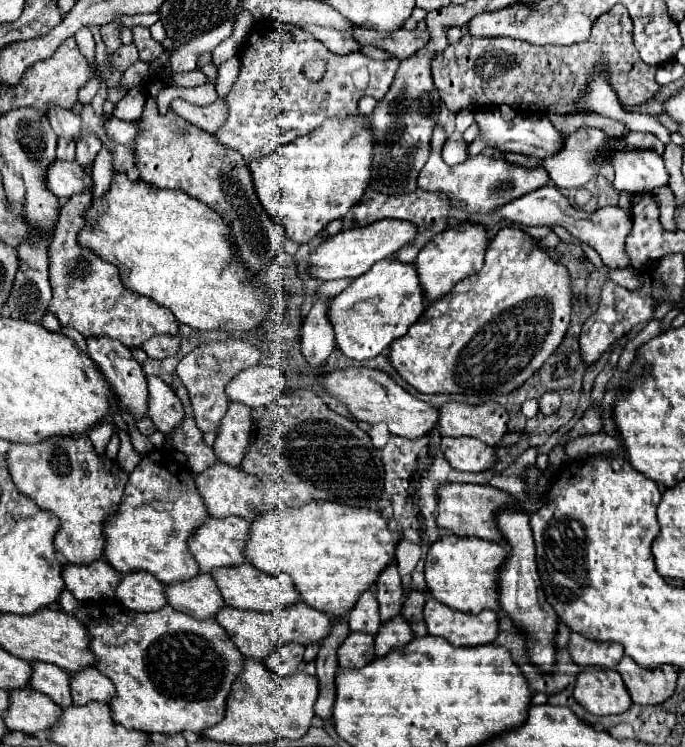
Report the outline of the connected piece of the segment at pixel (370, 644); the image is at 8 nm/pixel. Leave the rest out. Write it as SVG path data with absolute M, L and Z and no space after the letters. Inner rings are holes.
M350 632L348 638L338 646L338 666L340 668L362 668L372 662L374 656L374 636Z

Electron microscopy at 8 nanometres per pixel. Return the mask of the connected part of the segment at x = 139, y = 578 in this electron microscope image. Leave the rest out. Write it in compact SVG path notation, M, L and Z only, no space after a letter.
M130 572L120 578L116 598L130 610L152 612L166 606L164 584L148 572Z

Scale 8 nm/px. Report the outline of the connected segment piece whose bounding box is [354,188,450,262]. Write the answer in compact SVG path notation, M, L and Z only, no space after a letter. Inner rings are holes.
M372 188L366 190L360 206L354 210L354 218L360 226L364 224L370 224L374 220L382 220L382 218L400 218L400 220L410 220L418 226L418 236L416 240L410 244L410 246L404 246L400 252L398 252L398 260L400 262L414 262L414 258L418 256L418 250L422 250L422 246L438 232L442 232L448 224L448 198L444 194L432 194L432 192L424 192L424 190L414 190L410 194L400 194L400 196L386 196L386 194L380 194Z

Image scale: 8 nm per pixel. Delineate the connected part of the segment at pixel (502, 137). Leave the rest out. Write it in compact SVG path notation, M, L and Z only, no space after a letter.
M496 108L476 110L474 122L478 124L478 136L468 144L468 154L482 154L486 148L498 150L500 154L524 154L532 158L548 158L564 146L564 136L550 124L546 114L518 114L514 120L504 122Z

